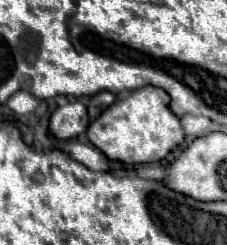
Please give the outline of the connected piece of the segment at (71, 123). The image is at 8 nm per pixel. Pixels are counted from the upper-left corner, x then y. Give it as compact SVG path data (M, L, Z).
M73 102L57 108L51 116L51 132L59 140L81 136L89 126L87 106L83 102Z

